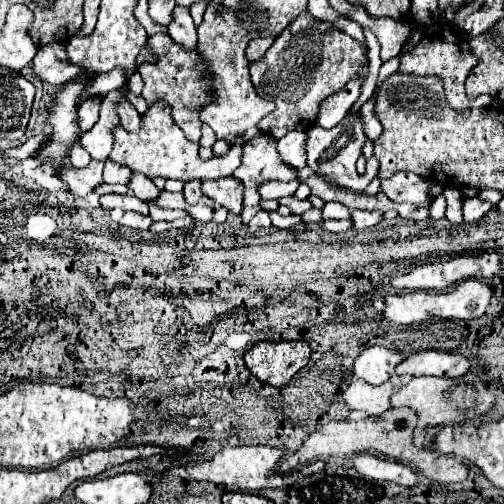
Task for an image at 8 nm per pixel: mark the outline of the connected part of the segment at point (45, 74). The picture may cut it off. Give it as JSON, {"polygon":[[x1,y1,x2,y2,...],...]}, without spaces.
{"polygon":[[65,43,39,47,33,59,33,73,55,87,79,77,79,69,73,67,65,55]]}

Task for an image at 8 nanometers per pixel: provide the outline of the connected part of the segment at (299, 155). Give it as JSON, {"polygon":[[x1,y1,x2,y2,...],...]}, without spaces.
{"polygon":[[289,131,285,137,279,139,279,155,281,159,295,167,295,169,303,169,307,163,307,153,305,153,305,145,307,145,307,133,299,133,299,131]]}

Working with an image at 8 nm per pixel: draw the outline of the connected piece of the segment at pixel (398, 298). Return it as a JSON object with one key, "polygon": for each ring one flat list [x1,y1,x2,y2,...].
{"polygon":[[467,279,461,285,457,285,457,289,449,291,449,293,429,293,429,291,411,291,411,293,403,293,403,295,387,295,385,297,385,319,391,323,399,323,399,325,411,325,411,323,419,323,425,319,459,319,459,321,469,321,469,319,479,319,491,299,491,287,481,283,479,279]]}

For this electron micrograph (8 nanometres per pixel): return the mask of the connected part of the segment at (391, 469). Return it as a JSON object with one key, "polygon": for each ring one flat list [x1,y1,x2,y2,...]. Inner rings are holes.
{"polygon":[[359,453,355,457,355,469,365,477,397,483,403,487,413,487,417,483,417,475,411,467,391,461,391,459,369,455,369,453]]}

